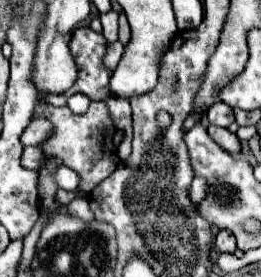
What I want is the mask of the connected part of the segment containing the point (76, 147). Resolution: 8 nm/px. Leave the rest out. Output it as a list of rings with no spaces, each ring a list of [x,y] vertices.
[[[38,102],[34,116],[42,116],[42,118],[50,120],[50,124],[54,126],[48,140],[42,142],[42,150],[52,158],[60,158],[64,162],[64,166],[82,174],[82,184],[80,184],[82,192],[90,192],[104,178],[108,178],[112,170],[116,170],[118,154],[116,154],[116,160],[106,160],[106,146],[112,144],[112,136],[114,136],[116,128],[110,120],[110,114],[108,114],[108,108],[104,102],[90,102],[90,108],[86,114],[74,114],[68,106],[56,108],[52,104]]]

